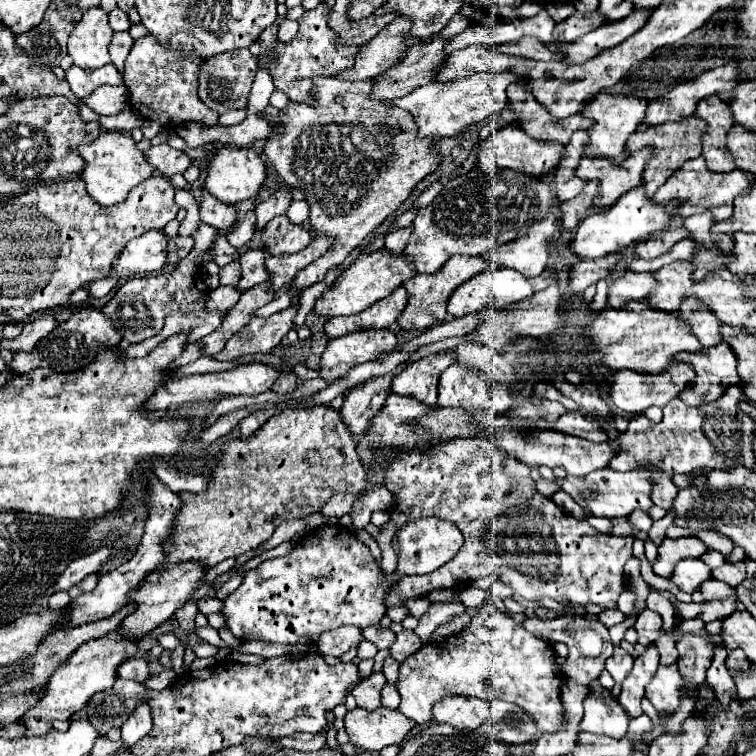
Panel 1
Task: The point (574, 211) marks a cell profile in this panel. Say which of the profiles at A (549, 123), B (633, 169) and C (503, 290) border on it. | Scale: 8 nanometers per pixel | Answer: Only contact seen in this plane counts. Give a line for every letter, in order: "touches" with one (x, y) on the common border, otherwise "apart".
A: apart
B: touches (597, 190)
C: apart

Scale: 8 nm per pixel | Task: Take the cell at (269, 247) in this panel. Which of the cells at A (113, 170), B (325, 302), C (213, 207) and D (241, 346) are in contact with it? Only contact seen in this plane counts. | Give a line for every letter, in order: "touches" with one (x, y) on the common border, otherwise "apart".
A: apart
B: apart
C: apart
D: apart

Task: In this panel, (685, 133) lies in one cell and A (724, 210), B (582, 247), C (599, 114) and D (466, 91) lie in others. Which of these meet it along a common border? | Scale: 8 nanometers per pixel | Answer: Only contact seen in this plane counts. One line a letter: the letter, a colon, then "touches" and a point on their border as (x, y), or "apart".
A: touches (685, 162)
B: touches (644, 191)
C: touches (626, 141)
D: apart

